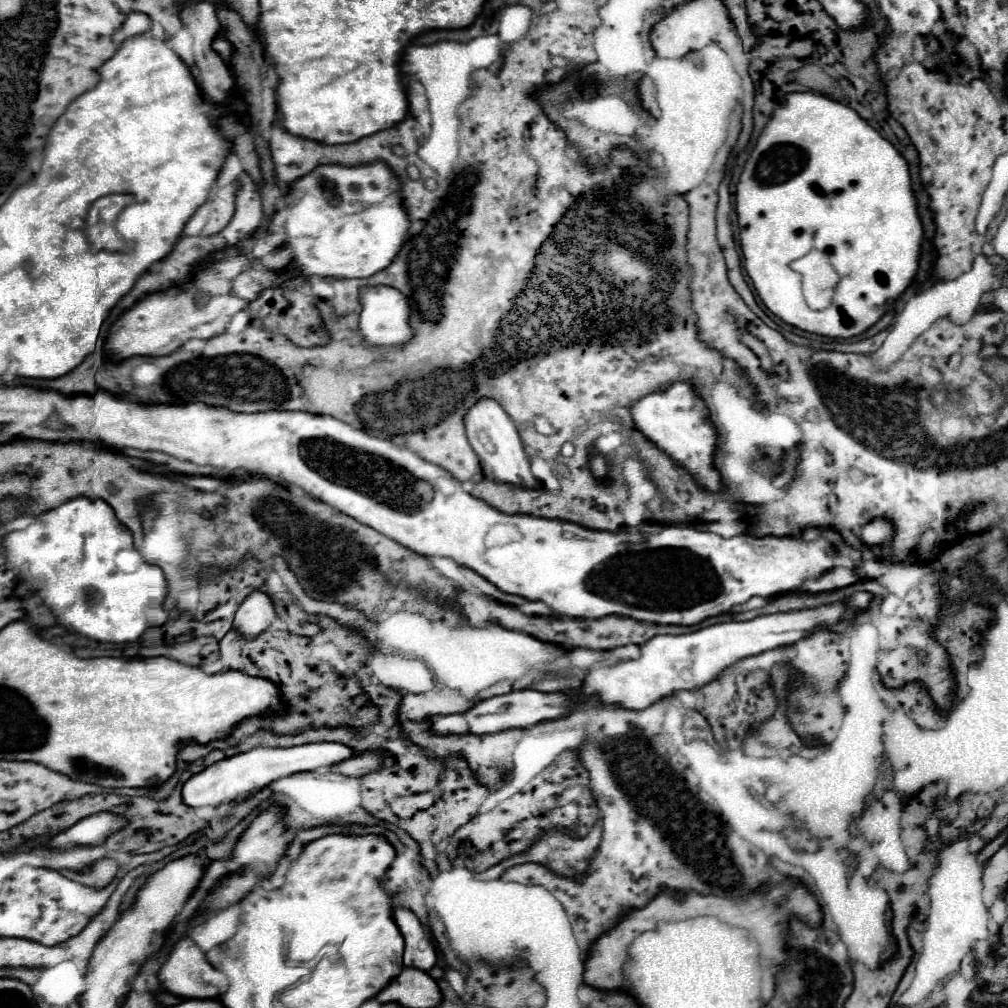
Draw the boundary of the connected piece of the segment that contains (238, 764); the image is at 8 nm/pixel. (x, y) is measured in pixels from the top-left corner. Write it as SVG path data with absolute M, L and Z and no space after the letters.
M313 742L313 744L291 746L291 748L253 748L249 752L235 754L231 758L215 762L199 774L193 774L183 784L181 798L183 798L183 804L191 808L215 806L225 800L235 800L241 794L249 794L253 792L253 788L265 788L273 780L279 780L283 776L297 774L297 772L309 772L319 766L335 766L353 756L357 756L357 752L351 746L345 746L339 742Z

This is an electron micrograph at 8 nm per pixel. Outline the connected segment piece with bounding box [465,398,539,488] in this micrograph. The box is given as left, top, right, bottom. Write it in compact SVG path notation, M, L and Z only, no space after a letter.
M481 398L481 402L477 402L477 406L473 406L473 410L469 410L469 414L465 416L465 428L469 444L473 446L473 450L481 458L483 468L487 470L487 474L493 476L495 482L511 484L515 488L539 488L539 482L531 474L529 458L523 450L517 428L497 402L493 402L491 398Z

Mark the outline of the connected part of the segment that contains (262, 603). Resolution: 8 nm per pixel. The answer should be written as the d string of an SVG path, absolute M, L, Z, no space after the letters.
M253 592L239 606L233 620L233 630L239 632L243 638L253 640L261 632L265 632L273 620L275 620L275 610L269 596L263 592Z

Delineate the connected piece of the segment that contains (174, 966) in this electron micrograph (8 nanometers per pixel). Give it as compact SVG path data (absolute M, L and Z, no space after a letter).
M179 938L169 956L165 958L165 962L159 966L159 972L157 972L157 978L161 982L161 986L171 992L173 996L179 996L179 998L197 998L197 1000L213 1000L221 994L225 994L225 990L229 988L229 980L225 978L223 972L215 970L213 966L209 966L207 958L205 958L205 952L189 938Z

